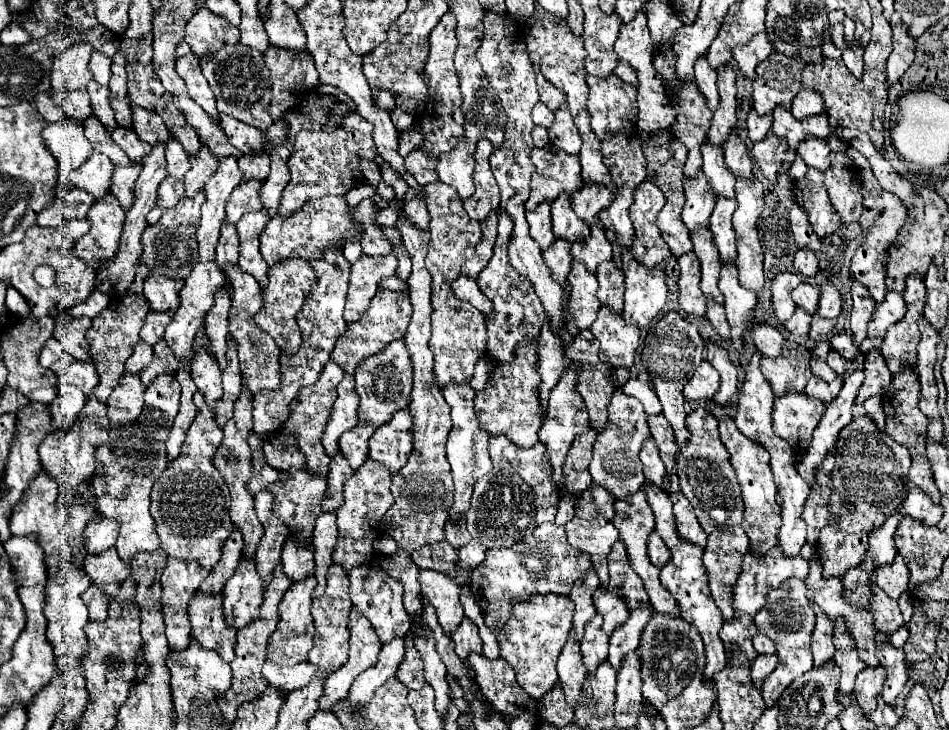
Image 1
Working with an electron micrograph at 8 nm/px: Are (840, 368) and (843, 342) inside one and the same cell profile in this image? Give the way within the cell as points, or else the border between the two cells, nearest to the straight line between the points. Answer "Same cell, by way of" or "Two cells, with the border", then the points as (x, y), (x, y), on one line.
Two cells, with the border (832, 351), (837, 351), (841, 356), (844, 356), (846, 359), (853, 360)

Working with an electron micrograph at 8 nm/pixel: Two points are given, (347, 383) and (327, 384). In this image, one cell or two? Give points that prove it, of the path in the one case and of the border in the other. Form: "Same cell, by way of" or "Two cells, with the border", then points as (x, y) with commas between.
Two cells, with the border (331, 459), (326, 457), (322, 445), (322, 437), (331, 415), (333, 404), (335, 404), (336, 397), (338, 396), (337, 386), (344, 378), (344, 373)

